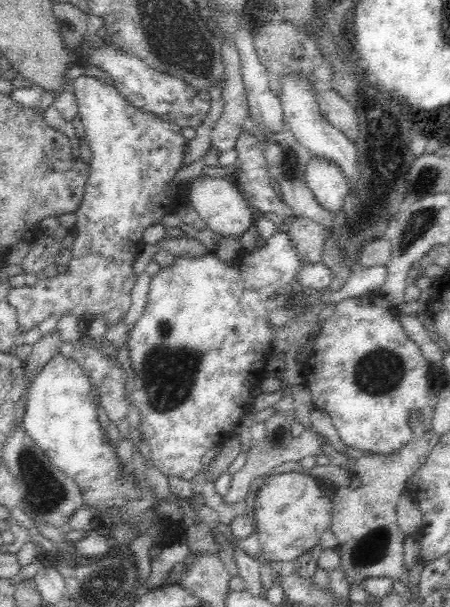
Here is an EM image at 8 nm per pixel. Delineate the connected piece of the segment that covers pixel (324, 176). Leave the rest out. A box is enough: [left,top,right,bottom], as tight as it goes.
[305,156,349,214]

